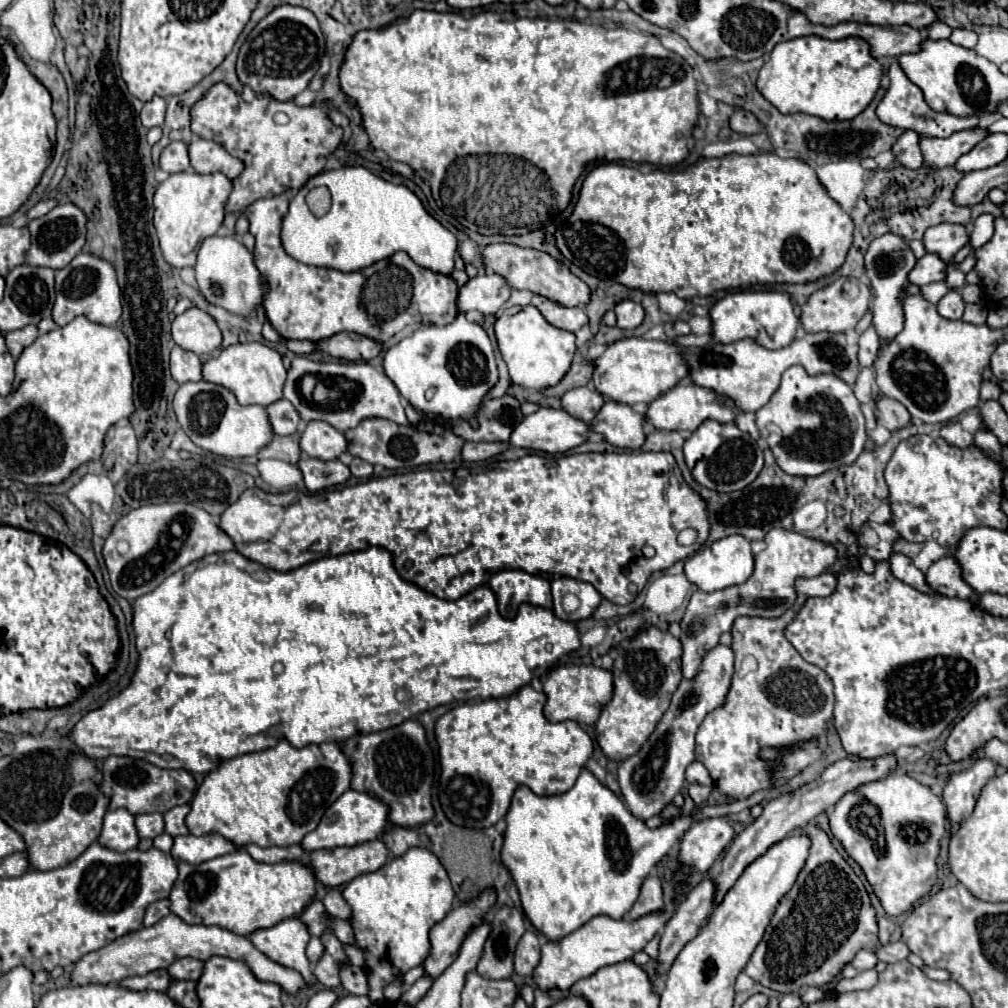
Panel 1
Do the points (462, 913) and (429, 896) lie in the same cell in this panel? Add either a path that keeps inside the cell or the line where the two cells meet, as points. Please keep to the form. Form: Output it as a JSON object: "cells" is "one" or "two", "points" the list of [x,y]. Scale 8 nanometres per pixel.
{"cells":"two","points":[[422,965],[423,960],[425,960],[431,949],[429,940],[431,928],[434,928],[435,924],[438,924],[447,916],[456,902]]}

